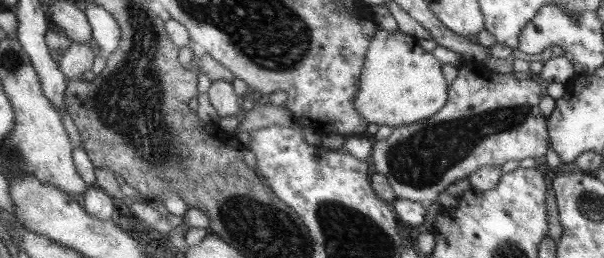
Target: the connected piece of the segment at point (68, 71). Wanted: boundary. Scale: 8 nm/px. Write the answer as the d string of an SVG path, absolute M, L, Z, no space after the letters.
M75 42L65 49L65 53L58 55L56 60L67 79L84 79L83 75L93 67L96 55L91 45Z

